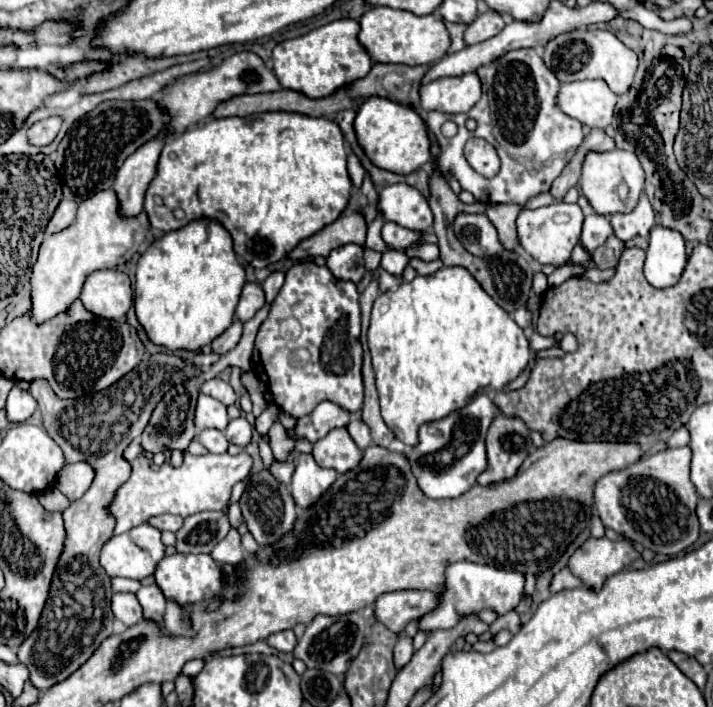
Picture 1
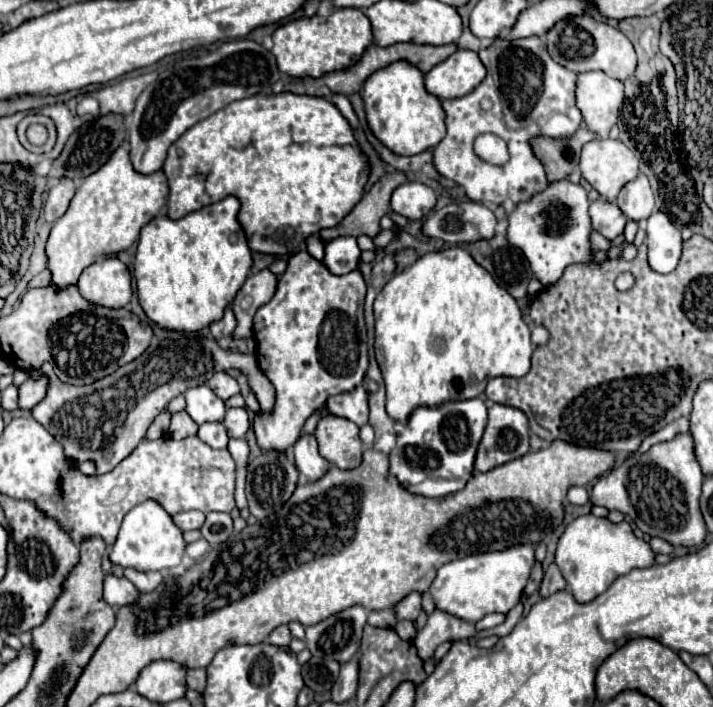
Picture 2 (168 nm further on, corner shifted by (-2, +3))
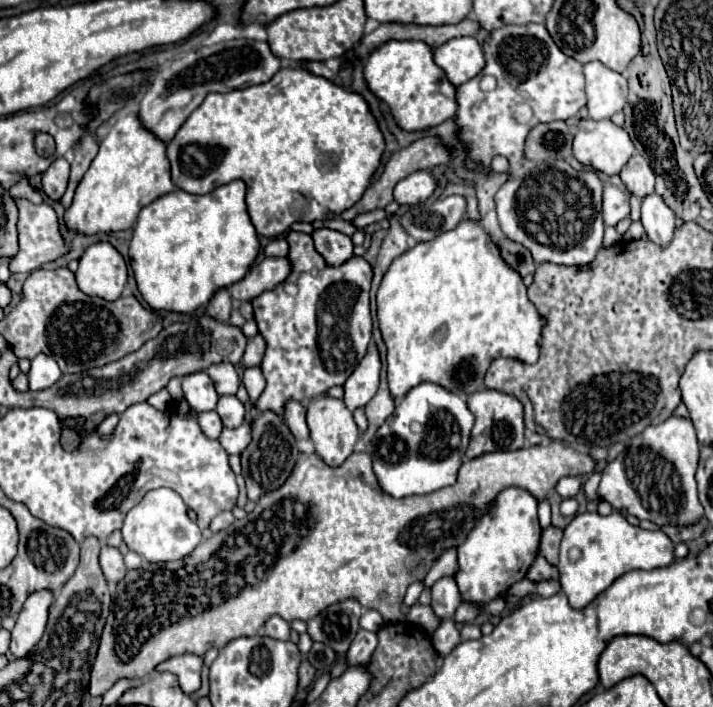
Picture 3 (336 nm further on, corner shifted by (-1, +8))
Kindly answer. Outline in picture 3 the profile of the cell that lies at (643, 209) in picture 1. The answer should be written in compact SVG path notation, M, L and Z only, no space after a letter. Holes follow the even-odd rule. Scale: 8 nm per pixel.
M633 155L629 159L629 163L623 167L621 171L621 181L625 183L625 191L629 195L637 195L637 197L645 197L653 193L653 185L655 185L655 173L649 165L647 159L643 159L641 155Z

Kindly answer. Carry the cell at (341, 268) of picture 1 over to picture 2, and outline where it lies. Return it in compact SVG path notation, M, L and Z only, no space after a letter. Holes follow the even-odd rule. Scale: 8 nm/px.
M338 236L326 242L322 264L332 274L348 274L358 268L358 262L360 262L360 248L356 244L356 238Z

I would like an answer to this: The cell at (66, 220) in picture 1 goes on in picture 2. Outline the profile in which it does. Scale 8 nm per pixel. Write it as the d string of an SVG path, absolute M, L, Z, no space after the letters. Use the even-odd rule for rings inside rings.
M60 178L54 182L48 190L48 198L44 202L44 218L46 222L56 222L68 208L72 196L76 192L76 186L70 178Z

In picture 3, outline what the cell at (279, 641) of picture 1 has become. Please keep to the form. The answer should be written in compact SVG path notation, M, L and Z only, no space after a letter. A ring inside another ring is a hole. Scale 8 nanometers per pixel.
M277 615L275 617L269 617L267 623L265 623L265 627L263 627L263 633L267 637L281 639L281 641L287 641L289 639L289 631L291 631L291 625L285 619L277 617Z

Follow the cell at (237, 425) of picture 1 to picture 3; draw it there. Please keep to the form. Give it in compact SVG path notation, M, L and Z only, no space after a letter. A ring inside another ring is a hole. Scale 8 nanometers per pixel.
M223 395L217 403L217 413L225 427L235 429L245 421L245 407L235 395Z

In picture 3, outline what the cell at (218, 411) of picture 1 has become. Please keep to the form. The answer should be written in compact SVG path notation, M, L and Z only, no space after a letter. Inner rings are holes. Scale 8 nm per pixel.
M205 371L183 377L183 397L189 401L189 405L195 413L213 411L219 401L213 381L209 379L209 375Z

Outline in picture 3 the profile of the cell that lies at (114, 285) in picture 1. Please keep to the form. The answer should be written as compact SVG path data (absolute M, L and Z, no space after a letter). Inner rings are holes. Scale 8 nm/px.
M101 241L87 247L79 259L75 277L85 295L113 301L121 297L123 287L127 285L127 265L111 243Z

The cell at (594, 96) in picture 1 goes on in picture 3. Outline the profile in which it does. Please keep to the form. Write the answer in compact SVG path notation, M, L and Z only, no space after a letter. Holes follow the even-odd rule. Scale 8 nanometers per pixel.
M591 61L585 65L585 93L589 119L611 119L627 101L627 79L601 61Z

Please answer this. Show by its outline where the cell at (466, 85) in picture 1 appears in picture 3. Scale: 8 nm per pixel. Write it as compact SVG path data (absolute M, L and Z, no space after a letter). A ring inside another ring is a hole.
M475 37L451 39L445 45L441 45L433 57L435 63L445 71L449 83L455 87L479 75L485 67L483 51Z

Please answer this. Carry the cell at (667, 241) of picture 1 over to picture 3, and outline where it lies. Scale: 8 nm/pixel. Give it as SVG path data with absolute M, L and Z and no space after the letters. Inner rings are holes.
M651 193L641 203L641 223L647 237L659 247L667 247L675 235L675 215L665 201Z

